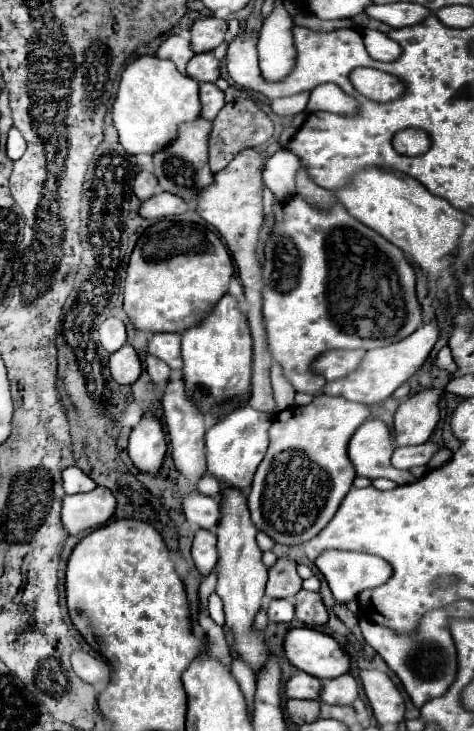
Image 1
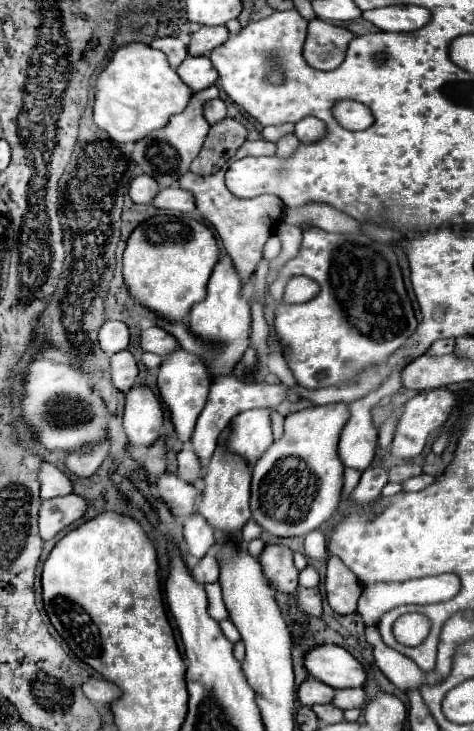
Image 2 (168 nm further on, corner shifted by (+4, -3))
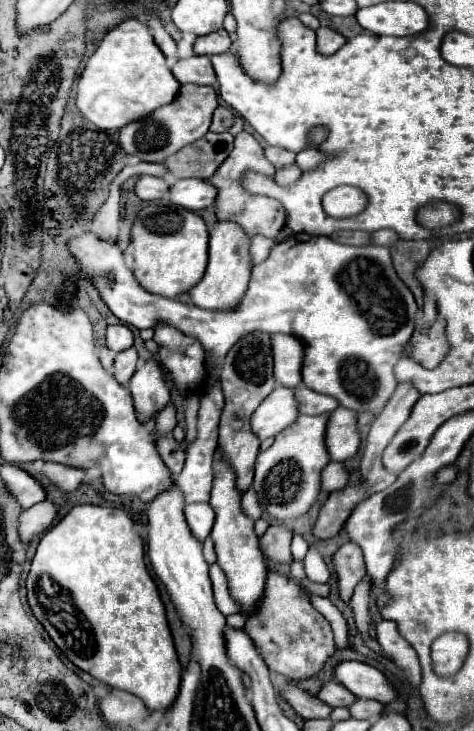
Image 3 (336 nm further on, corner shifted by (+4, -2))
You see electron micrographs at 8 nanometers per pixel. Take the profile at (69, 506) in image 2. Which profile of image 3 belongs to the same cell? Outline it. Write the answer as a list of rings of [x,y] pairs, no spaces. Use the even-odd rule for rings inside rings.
[[[44,500],[44,502],[34,504],[32,508],[24,510],[20,516],[20,528],[18,528],[22,542],[28,544],[36,536],[44,534],[52,526],[52,522],[56,520],[58,510],[60,510],[60,506],[50,500]]]

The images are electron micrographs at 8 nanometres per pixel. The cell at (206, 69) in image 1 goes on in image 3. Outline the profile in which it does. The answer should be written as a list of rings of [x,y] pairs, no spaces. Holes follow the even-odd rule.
[[[208,56],[182,58],[172,66],[172,74],[180,84],[214,84],[216,74]]]

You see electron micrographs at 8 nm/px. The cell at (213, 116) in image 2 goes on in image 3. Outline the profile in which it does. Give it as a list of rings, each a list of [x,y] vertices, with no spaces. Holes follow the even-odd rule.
[[[218,106],[214,110],[210,130],[212,132],[232,132],[232,134],[238,134],[238,132],[242,132],[242,124],[244,124],[244,120],[240,116],[236,116],[230,108]]]

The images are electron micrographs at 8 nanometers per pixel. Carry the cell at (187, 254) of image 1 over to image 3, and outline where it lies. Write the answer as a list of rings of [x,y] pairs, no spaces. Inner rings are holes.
[[[150,204],[140,210],[138,218],[134,220],[130,244],[134,256],[134,276],[150,294],[178,300],[204,276],[208,264],[208,228],[196,212],[188,212],[186,208],[172,204]]]

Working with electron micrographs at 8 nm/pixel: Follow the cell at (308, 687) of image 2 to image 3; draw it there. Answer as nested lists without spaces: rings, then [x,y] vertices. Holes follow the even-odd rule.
[[[326,682],[322,688],[320,688],[320,692],[316,694],[322,702],[328,702],[332,708],[336,708],[336,706],[350,706],[352,702],[354,702],[354,694],[350,694],[342,684],[338,684],[338,682]]]

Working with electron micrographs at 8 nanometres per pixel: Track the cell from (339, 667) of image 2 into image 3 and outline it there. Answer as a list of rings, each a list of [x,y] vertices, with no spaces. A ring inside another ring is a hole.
[[[346,660],[336,664],[334,680],[338,680],[344,688],[348,688],[358,698],[372,698],[386,704],[396,696],[384,674],[364,662]]]

